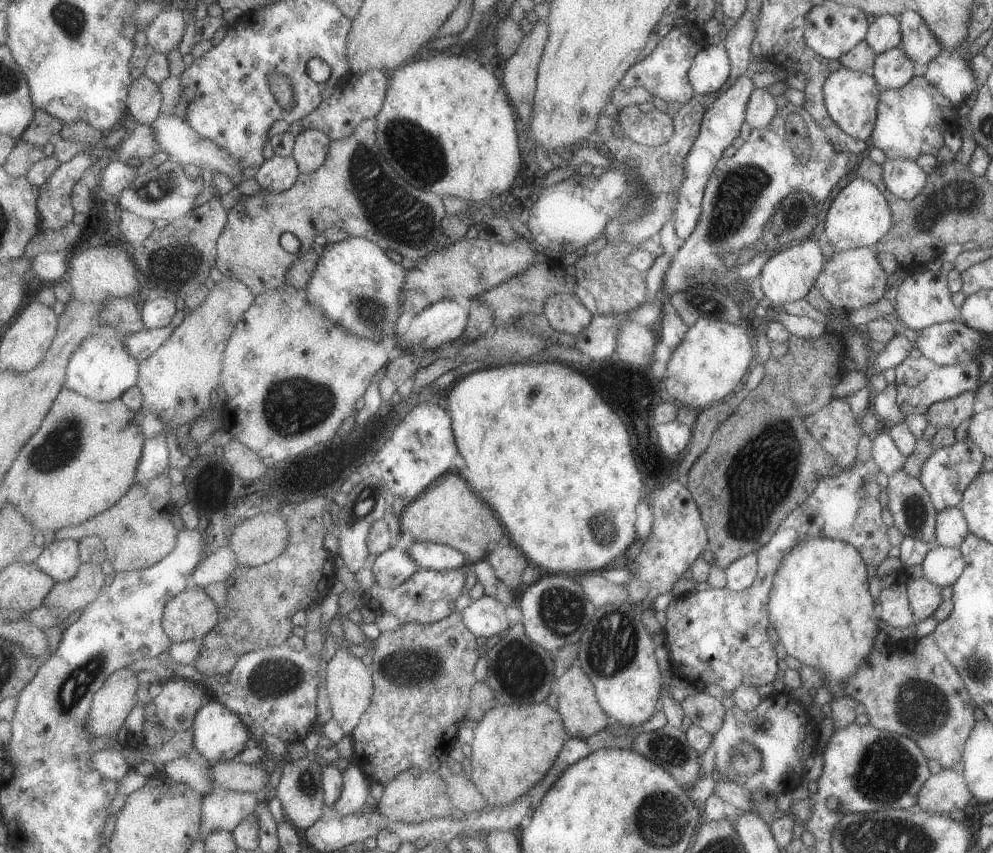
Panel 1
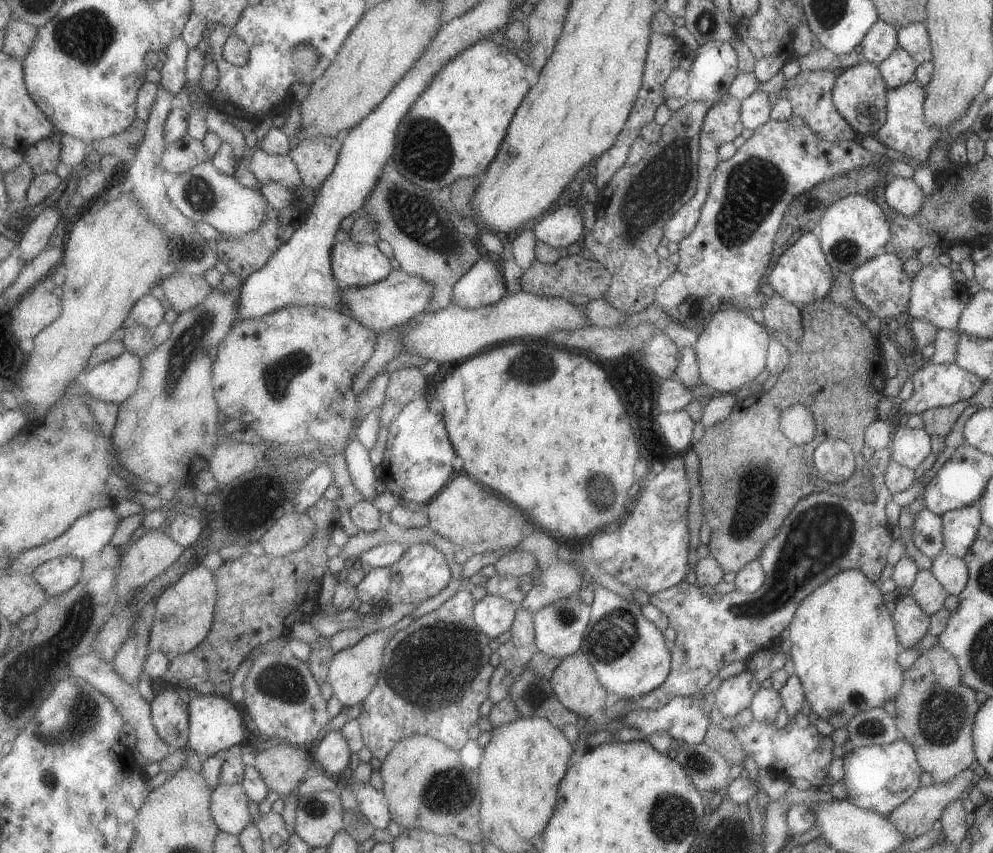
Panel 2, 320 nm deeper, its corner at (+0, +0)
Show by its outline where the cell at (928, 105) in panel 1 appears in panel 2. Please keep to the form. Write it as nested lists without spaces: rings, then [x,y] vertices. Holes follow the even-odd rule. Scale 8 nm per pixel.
[[[909,81],[900,87],[886,90],[886,119],[876,132],[875,138],[886,147],[897,150],[907,158],[919,162],[927,162],[931,144],[941,138],[943,133],[931,125],[925,124],[923,116],[924,89],[916,81]]]

